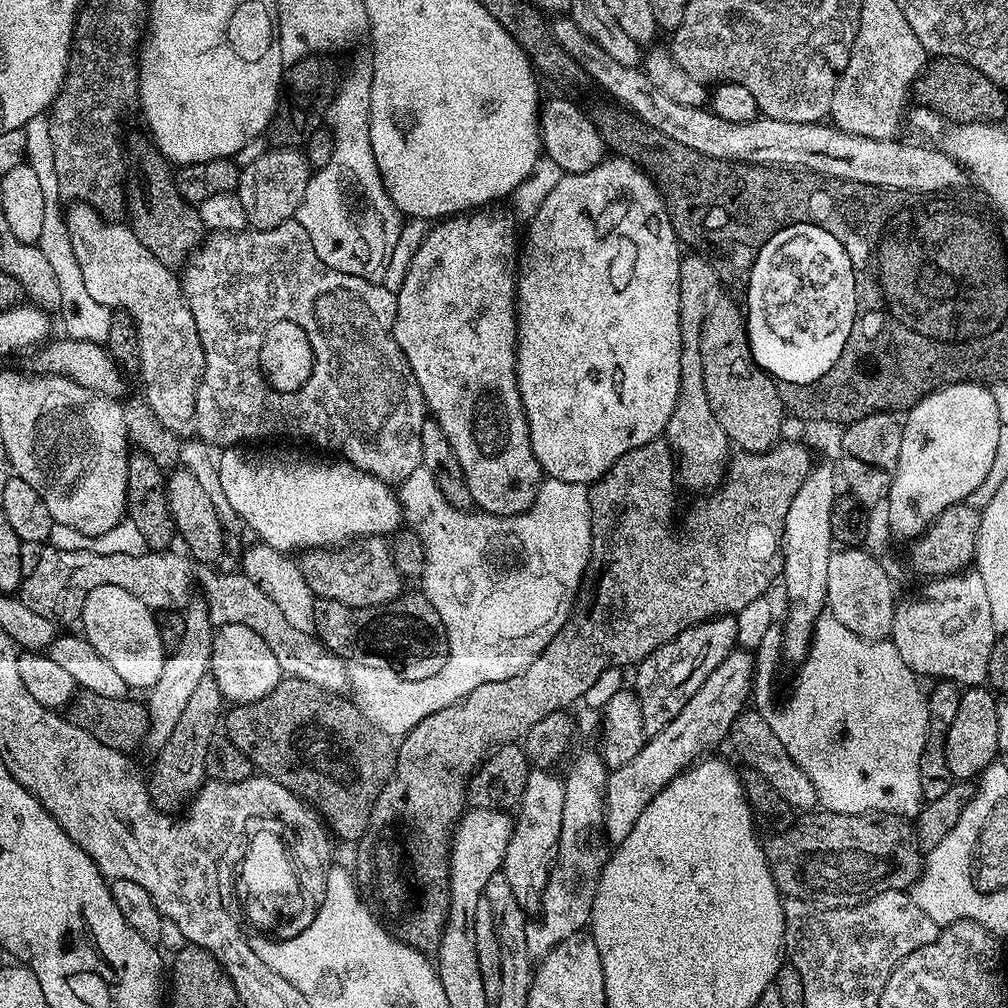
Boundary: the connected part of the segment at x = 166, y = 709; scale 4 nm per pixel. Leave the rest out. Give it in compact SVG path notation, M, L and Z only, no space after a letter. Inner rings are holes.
M196 602L189 603L186 611L184 612L184 621L186 622L186 631L182 634L182 642L178 646L178 650L174 650L165 659L164 666L162 668L162 678L158 678L158 682L153 686L153 688L147 689L146 696L146 707L148 710L148 734L146 737L147 747L152 747L152 750L159 750L162 746L166 746L166 742L170 738L170 734L174 734L174 726L178 726L178 718L182 718L182 713L186 710L186 705L190 703L190 697L194 694L194 689L198 687L198 682L202 682L202 678L206 678L210 674L210 669L212 667L212 638L214 635L214 625L212 623L212 614L207 603L201 602L201 604L196 604Z

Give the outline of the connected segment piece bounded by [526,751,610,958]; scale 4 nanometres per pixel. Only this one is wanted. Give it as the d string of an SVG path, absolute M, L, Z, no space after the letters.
M599 751L584 752L576 760L576 772L563 777L562 830L556 847L558 867L554 874L549 875L542 894L538 916L540 925L537 928L536 925L529 926L526 930L526 946L530 946L534 958L542 958L554 950L558 942L564 942L591 925L596 881L600 879L600 872L610 855L604 827L604 795L609 771Z

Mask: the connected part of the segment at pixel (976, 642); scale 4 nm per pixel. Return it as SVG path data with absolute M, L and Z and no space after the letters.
M975 570L954 576L932 578L920 596L901 599L896 605L890 637L902 654L902 662L917 677L933 676L933 681L953 680L961 686L980 686L987 681L990 654L998 633L990 614L986 585Z

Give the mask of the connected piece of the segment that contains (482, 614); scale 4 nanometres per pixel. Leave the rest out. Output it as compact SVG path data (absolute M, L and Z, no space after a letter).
M423 467L414 470L414 474L410 474L410 478L400 481L398 495L400 498L400 510L407 527L416 532L418 538L422 538L424 543L426 563L424 564L422 577L422 583L424 583L422 595L431 602L434 610L438 610L438 618L442 618L444 629L446 630L446 638L448 639L448 657L446 658L446 666L442 666L442 670L438 670L438 674L421 680L402 680L400 677L391 674L370 674L370 669L366 666L361 664L351 665L348 683L350 692L353 692L351 695L354 697L356 706L371 724L378 726L378 730L382 730L387 736L393 738L403 738L410 730L414 730L414 726L418 726L418 722L422 722L422 718L426 718L462 698L466 698L466 694L470 694L470 690L478 690L478 686L482 686L486 682L502 682L502 678L510 678L514 674L526 670L526 666L530 666L530 662L534 662L534 658L538 658L538 654L542 654L542 650L554 638L554 634L558 634L558 630L564 628L568 616L581 595L582 585L585 583L586 573L589 571L592 559L590 502L588 501L588 488L583 484L571 484L570 482L562 482L551 478L545 479L541 483L540 489L536 492L535 504L525 512L519 512L517 516L495 516L489 512L456 508L445 498L442 490L438 490L438 482L434 482L434 474L430 474L430 470L426 470Z

